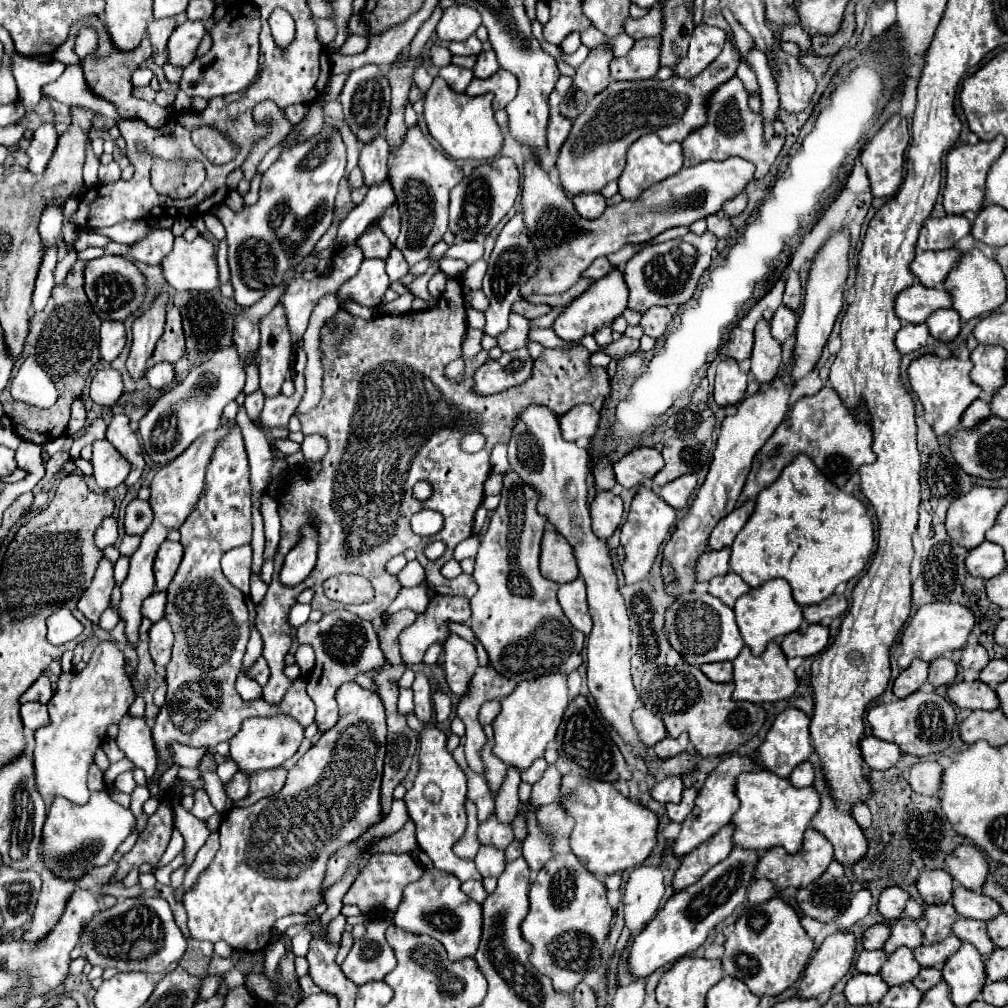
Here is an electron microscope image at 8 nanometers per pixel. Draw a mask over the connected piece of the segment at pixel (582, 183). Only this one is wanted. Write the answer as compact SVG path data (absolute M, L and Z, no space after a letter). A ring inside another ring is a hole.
M727 34L723 52L691 80L673 76L669 80L651 78L641 82L611 82L603 92L593 96L587 110L573 122L571 134L557 158L561 184L569 196L599 192L607 182L617 180L623 172L629 146L641 136L655 132L665 142L681 142L689 132L701 128L701 124L705 124L713 88L719 88L729 76L735 76L739 62L741 56Z

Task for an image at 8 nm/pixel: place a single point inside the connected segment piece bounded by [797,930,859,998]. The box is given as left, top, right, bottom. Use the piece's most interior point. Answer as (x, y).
(834, 959)

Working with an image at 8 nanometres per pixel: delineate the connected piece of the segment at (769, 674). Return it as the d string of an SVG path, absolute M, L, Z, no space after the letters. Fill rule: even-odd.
M775 640L767 644L761 656L753 656L749 646L743 646L743 652L733 660L733 668L735 668L735 678L733 678L733 684L735 684L733 698L735 700L747 700L755 704L777 702L777 700L789 698L797 688L797 676L787 666L787 658Z

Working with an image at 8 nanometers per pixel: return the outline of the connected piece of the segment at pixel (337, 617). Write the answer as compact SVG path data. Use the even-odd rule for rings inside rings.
M335 610L329 614L323 614L319 622L305 622L297 628L297 642L309 644L315 652L315 666L307 678L307 694L317 706L315 722L319 724L319 730L325 732L333 728L339 720L339 708L335 702L335 692L341 684L353 682L359 674L381 670L387 662L383 652L379 650L377 632L373 630L371 622L361 620L359 616L347 612L347 610Z

